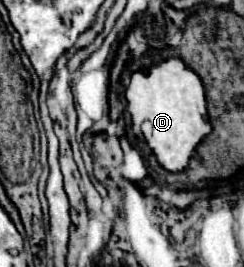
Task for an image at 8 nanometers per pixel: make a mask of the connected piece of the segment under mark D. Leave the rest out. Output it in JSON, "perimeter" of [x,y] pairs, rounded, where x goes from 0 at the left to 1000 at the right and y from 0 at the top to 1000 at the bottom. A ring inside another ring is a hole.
{"perimeter":[[[738,213],[648,228],[607,258],[615,266],[557,266],[533,288],[533,318],[516,326],[525,423],[541,431],[549,498],[598,521],[672,633],[721,648],[770,618],[803,543],[869,491],[844,423],[836,326],[820,288],[770,258]]]}

